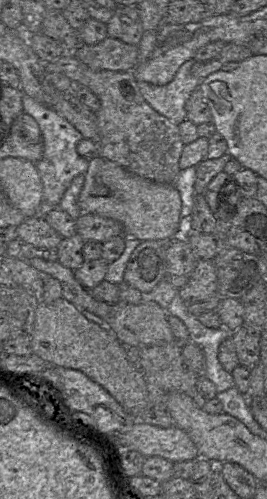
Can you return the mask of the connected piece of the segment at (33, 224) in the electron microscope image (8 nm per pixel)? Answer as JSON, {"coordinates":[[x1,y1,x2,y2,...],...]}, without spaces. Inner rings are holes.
{"coordinates":[[43,216,27,217,17,227,17,237,38,249,57,249,63,239,44,219]]}

